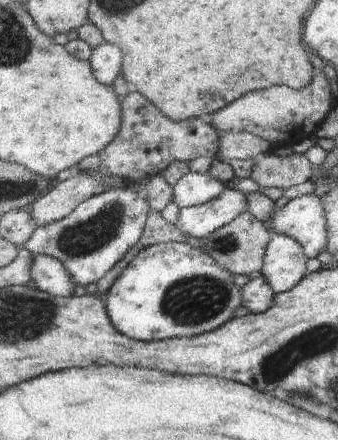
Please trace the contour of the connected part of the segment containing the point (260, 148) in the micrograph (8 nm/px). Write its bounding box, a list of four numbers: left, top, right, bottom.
[220,132,271,160]

